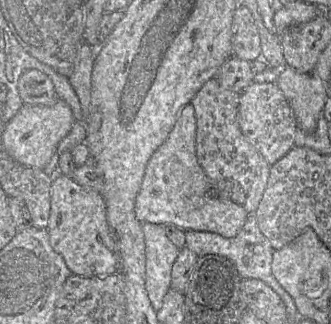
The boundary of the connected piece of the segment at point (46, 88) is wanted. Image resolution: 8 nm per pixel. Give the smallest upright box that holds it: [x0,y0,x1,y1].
[17,69,58,105]

